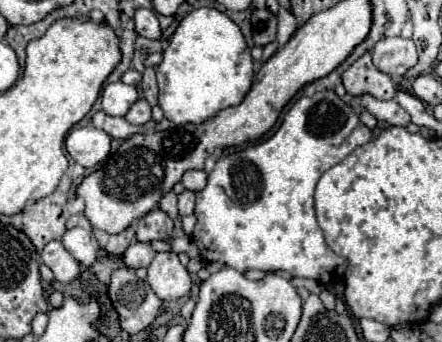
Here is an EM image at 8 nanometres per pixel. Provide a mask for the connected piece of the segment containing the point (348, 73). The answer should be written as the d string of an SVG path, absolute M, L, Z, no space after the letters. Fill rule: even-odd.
M369 52L343 72L343 86L351 96L367 92L379 100L391 100L397 92L391 78L373 66Z

